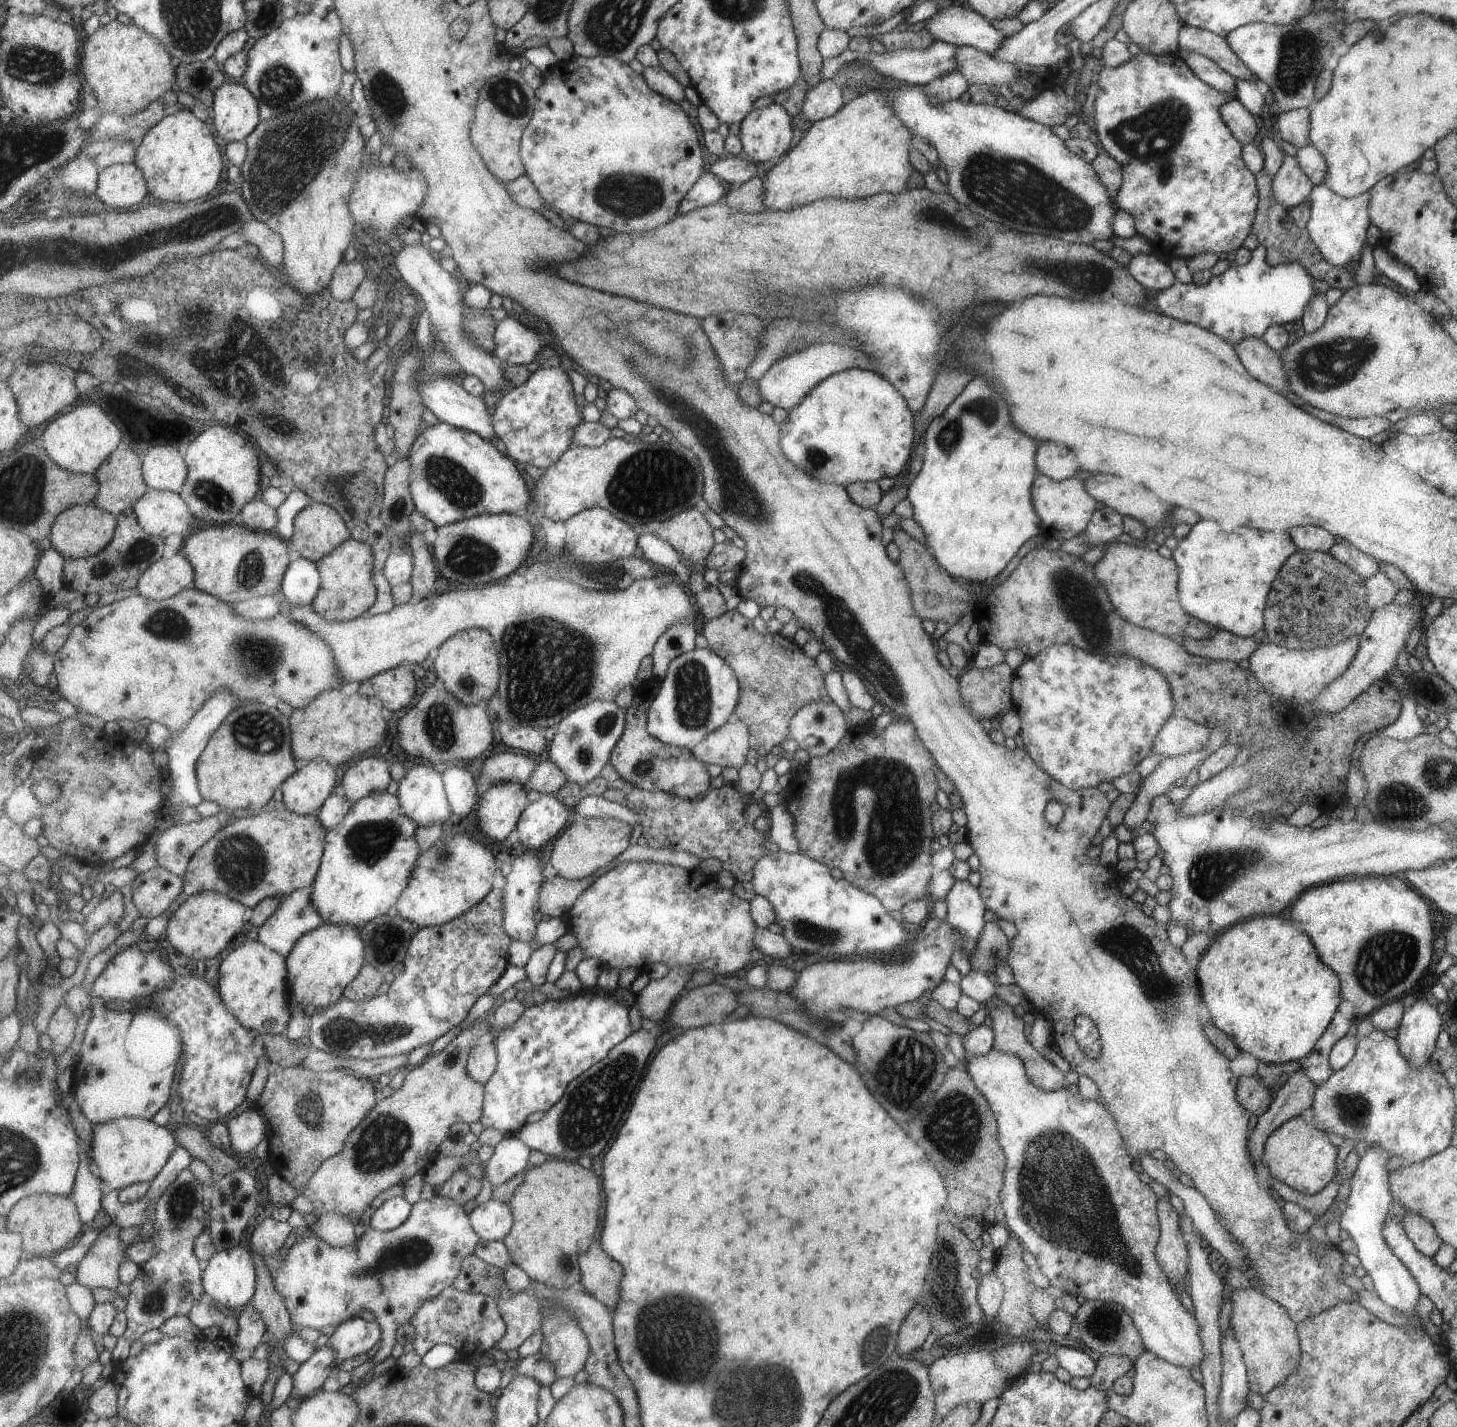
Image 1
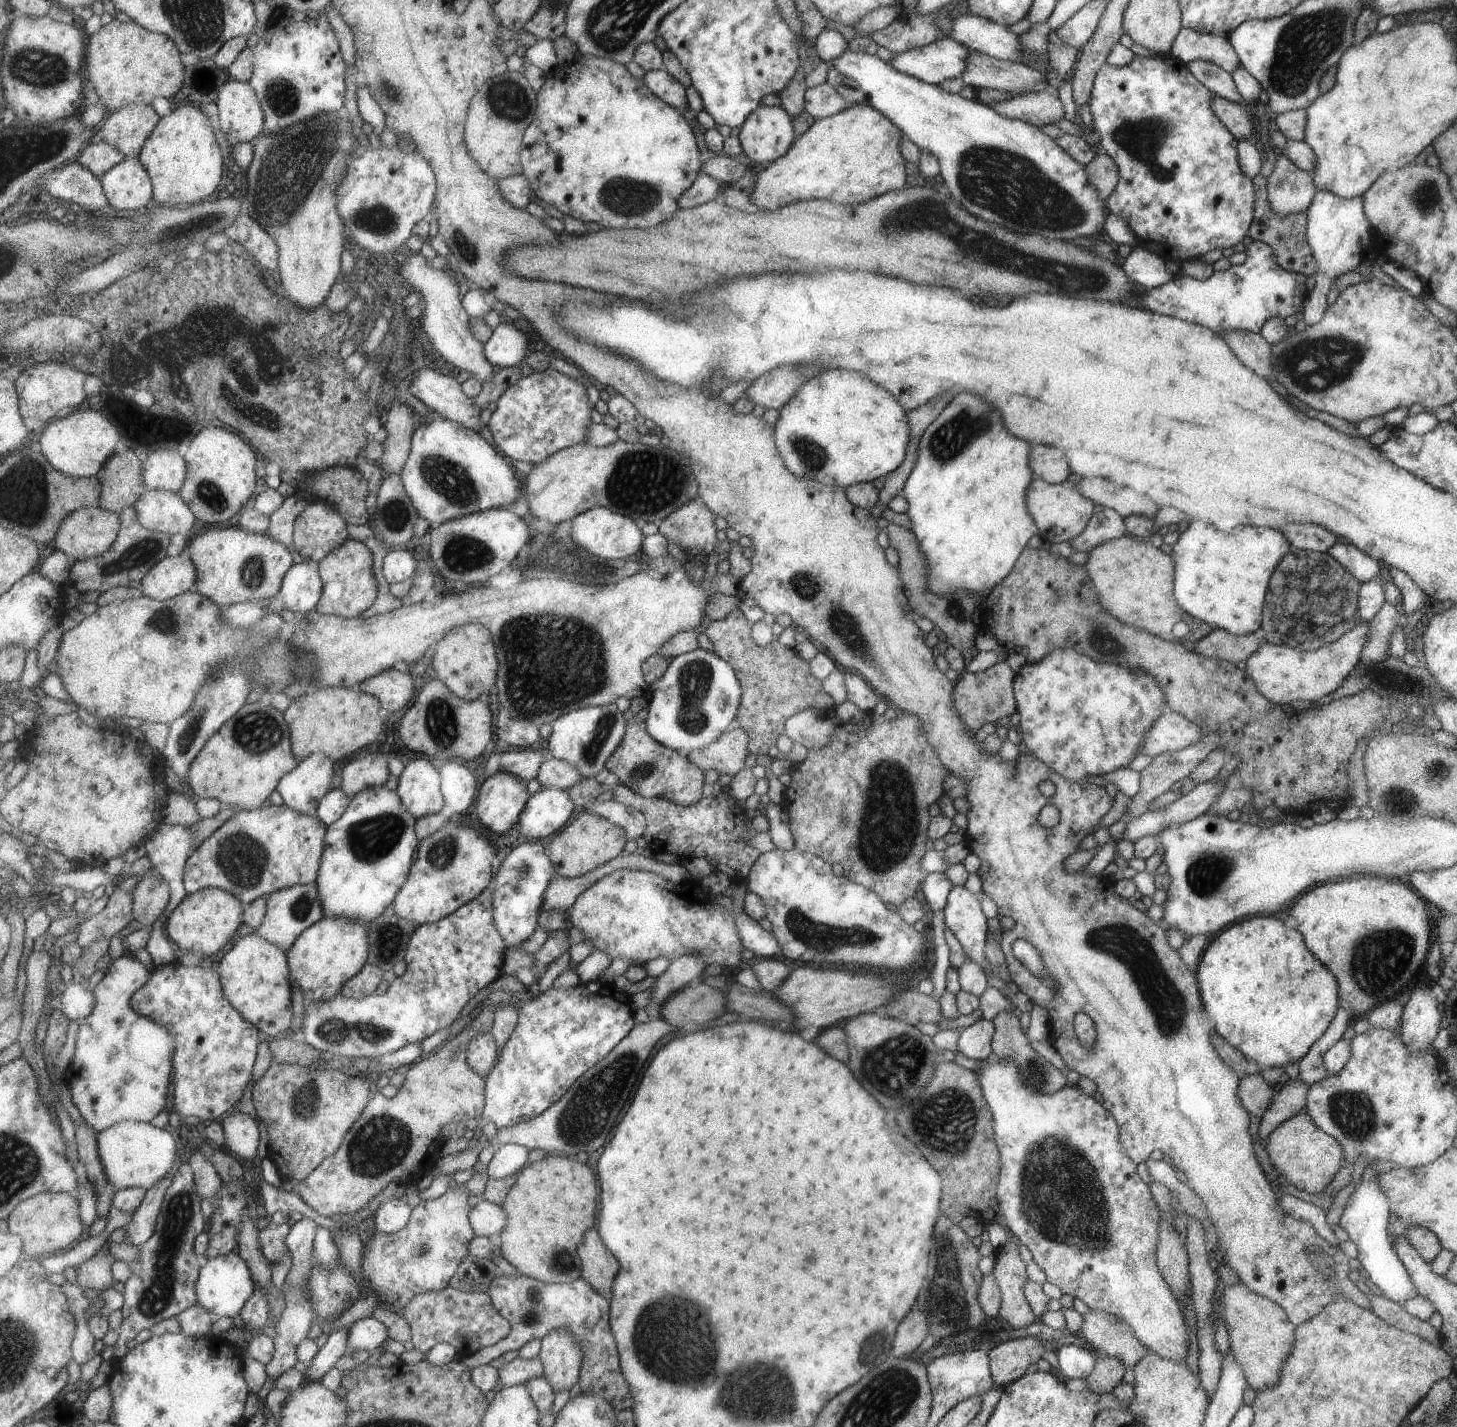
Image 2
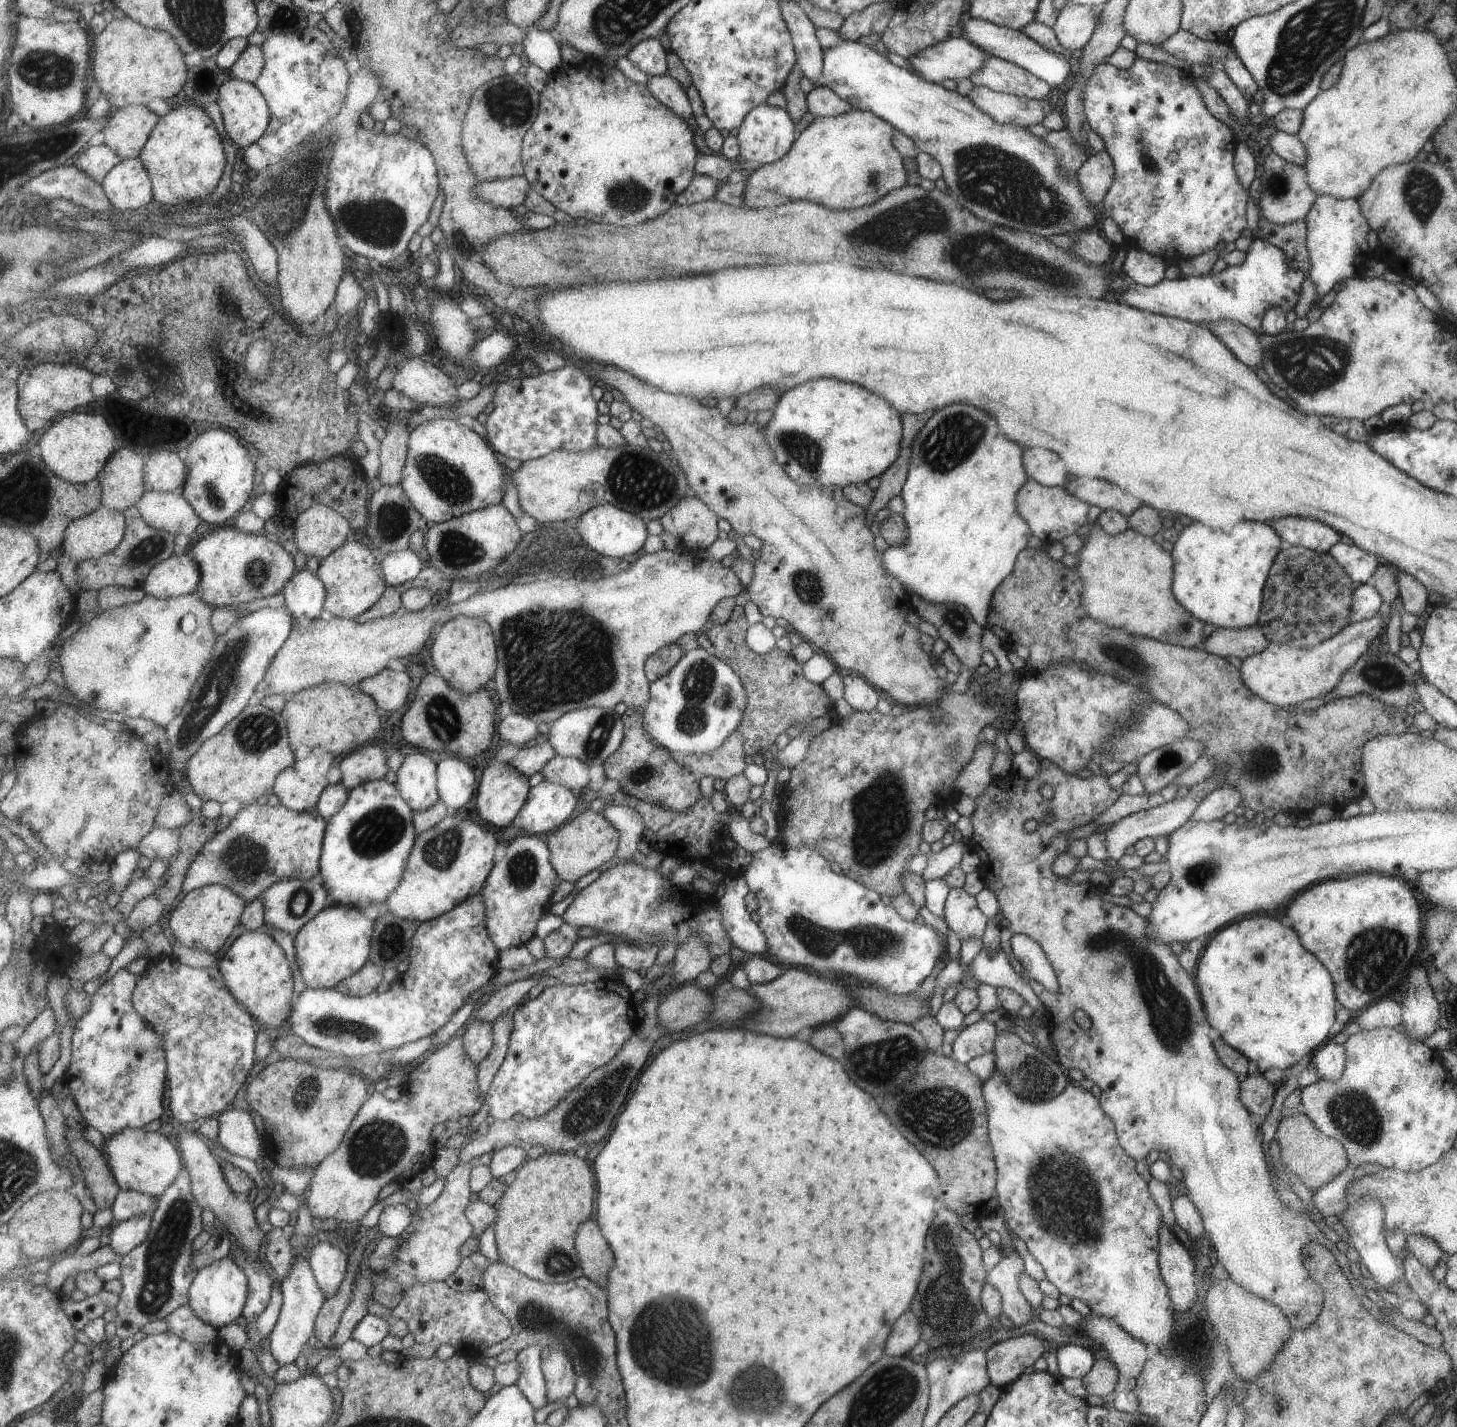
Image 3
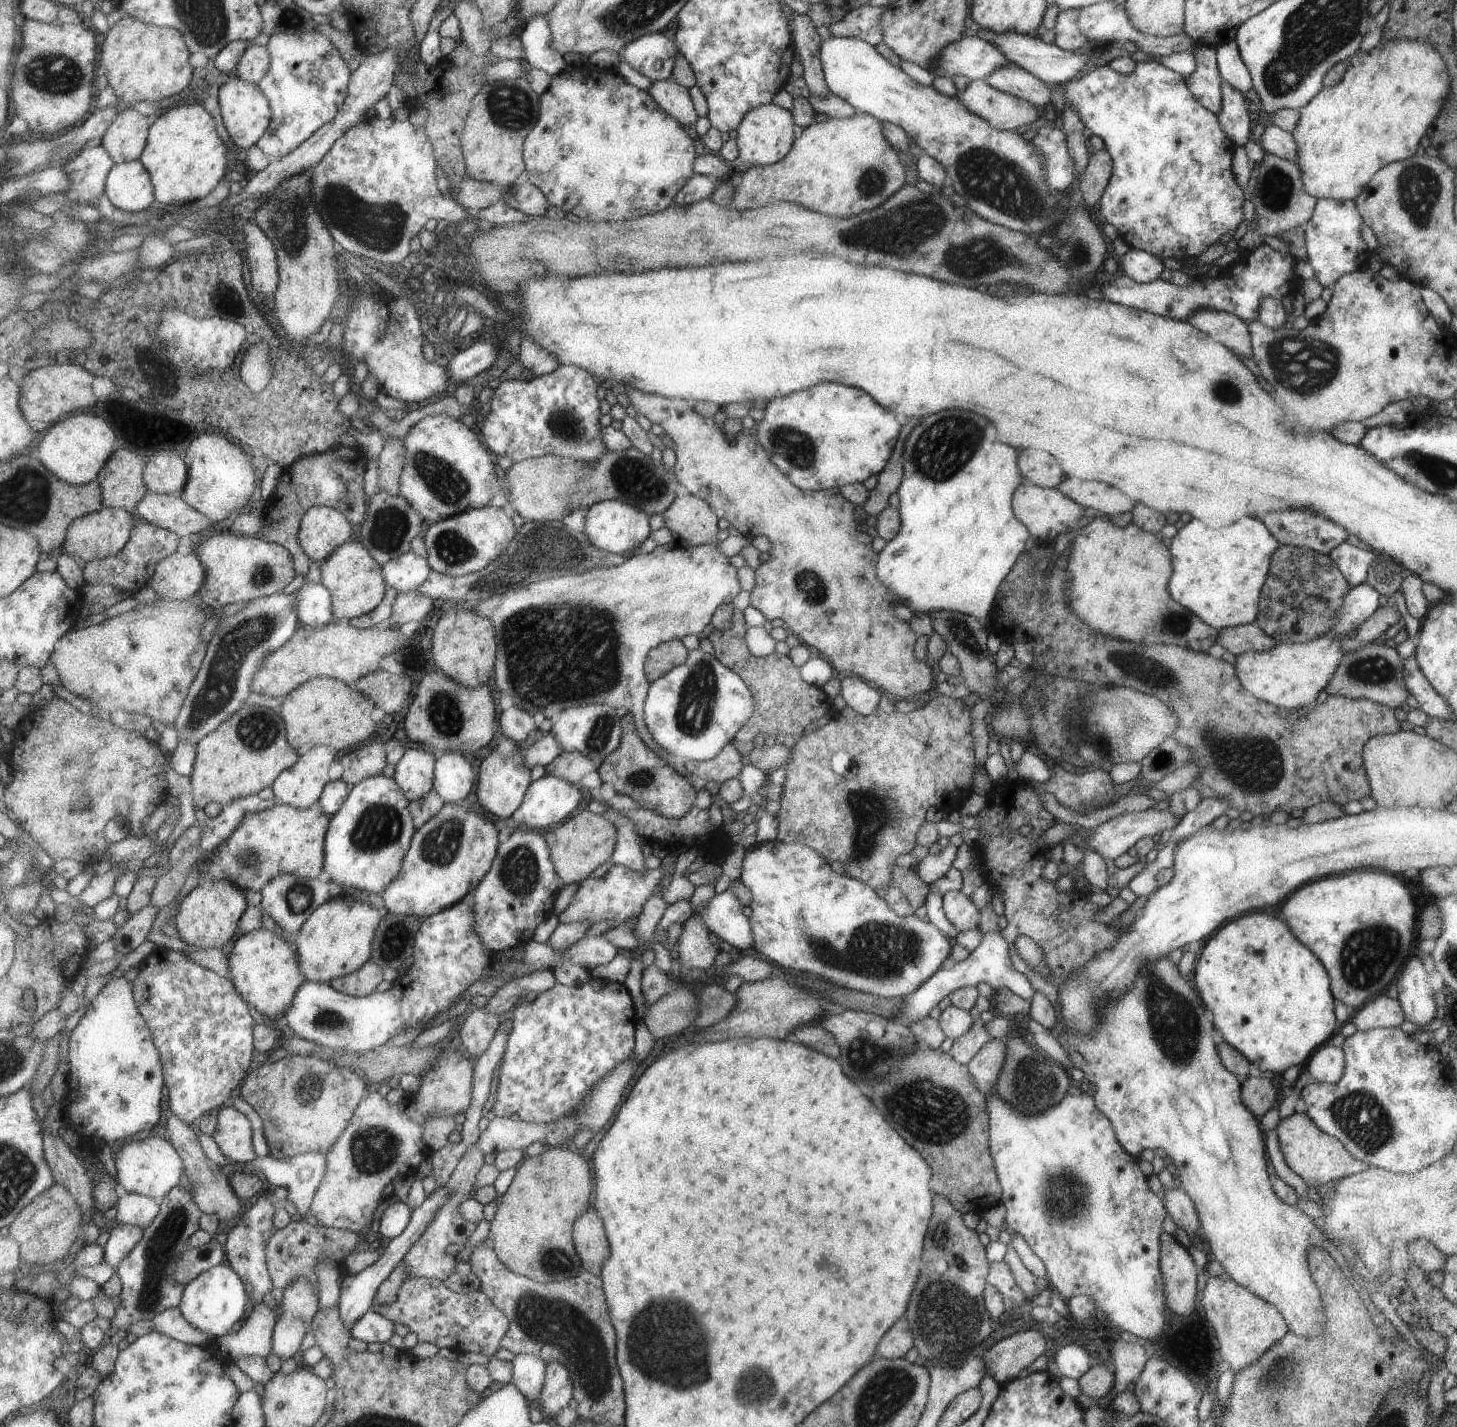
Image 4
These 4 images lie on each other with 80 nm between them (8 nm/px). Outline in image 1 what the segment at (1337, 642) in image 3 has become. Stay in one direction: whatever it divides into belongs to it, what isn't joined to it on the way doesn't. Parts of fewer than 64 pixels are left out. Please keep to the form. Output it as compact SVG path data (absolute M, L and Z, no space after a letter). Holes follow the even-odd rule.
M1354 635L1337 642L1337 645L1331 647L1319 647L1311 650L1294 650L1283 646L1277 646L1273 643L1261 641L1258 648L1251 652L1247 658L1249 663L1249 672L1257 678L1257 682L1263 686L1265 693L1275 698L1292 700L1299 702L1313 702L1323 690L1327 689L1337 678L1344 674L1345 670L1352 664L1353 658L1359 652L1360 636Z

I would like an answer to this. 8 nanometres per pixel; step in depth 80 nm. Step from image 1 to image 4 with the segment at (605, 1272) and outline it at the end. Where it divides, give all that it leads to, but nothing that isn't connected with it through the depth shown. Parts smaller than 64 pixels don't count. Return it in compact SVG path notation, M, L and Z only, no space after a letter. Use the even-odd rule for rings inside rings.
M592 1203L589 1204L589 1210L585 1210L585 1214L581 1214L574 1225L574 1242L584 1271L599 1277L601 1277L605 1260L611 1254L608 1232L603 1222L604 1219Z

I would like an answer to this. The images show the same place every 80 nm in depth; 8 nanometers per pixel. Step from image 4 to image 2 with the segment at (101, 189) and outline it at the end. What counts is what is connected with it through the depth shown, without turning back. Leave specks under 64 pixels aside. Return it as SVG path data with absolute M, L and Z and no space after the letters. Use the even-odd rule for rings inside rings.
M102 140L97 144L87 144L77 160L102 180L109 170L126 159L116 147Z

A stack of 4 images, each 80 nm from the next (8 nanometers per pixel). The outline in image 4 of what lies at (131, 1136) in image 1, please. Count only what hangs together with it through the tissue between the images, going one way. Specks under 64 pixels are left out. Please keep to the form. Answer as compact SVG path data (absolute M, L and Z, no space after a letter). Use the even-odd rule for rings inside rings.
M151 1134L142 1140L129 1140L125 1146L121 1146L115 1163L117 1182L127 1193L148 1196L158 1202L161 1202L175 1186L180 1185L186 1173L184 1159L176 1147L169 1140Z

